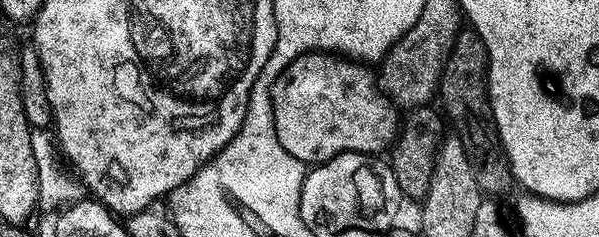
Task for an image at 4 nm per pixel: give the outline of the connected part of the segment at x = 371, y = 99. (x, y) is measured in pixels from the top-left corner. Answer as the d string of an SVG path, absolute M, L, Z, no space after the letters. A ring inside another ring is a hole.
M334 53L297 57L271 87L277 141L297 161L318 165L341 153L383 153L397 136L396 108L383 94L376 76L362 62Z

